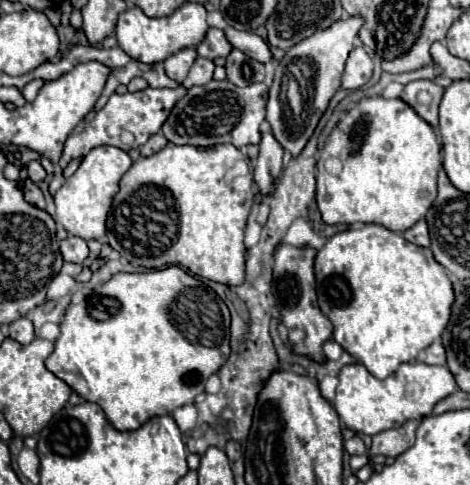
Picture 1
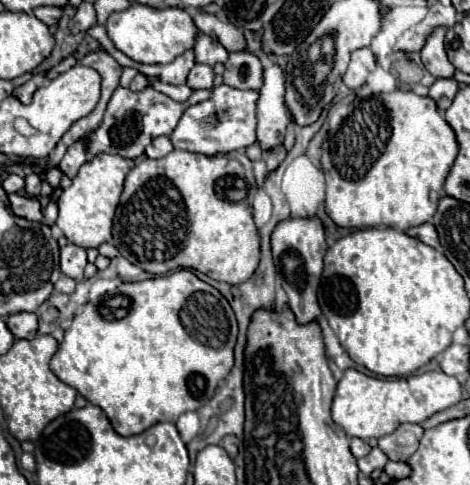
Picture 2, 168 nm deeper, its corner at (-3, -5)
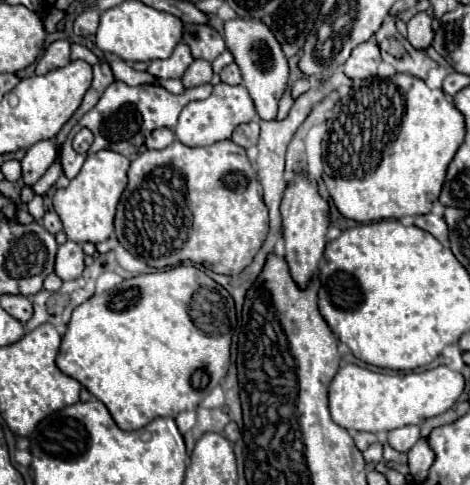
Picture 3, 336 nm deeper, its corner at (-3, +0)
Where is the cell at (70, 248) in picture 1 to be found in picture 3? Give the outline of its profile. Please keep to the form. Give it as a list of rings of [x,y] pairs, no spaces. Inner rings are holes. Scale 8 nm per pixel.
[[[67,239],[67,243],[63,243],[57,251],[57,261],[55,261],[55,273],[63,279],[63,281],[69,281],[69,279],[77,279],[85,265],[83,265],[83,259],[85,259],[85,253],[81,249],[79,243]]]

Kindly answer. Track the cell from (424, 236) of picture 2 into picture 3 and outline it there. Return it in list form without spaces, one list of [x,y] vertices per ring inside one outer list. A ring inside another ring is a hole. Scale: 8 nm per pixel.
[[[427,213],[427,215],[421,215],[421,217],[415,217],[415,225],[427,233],[431,233],[437,241],[441,241],[443,245],[447,245],[447,225],[443,221],[443,217],[439,213]]]

